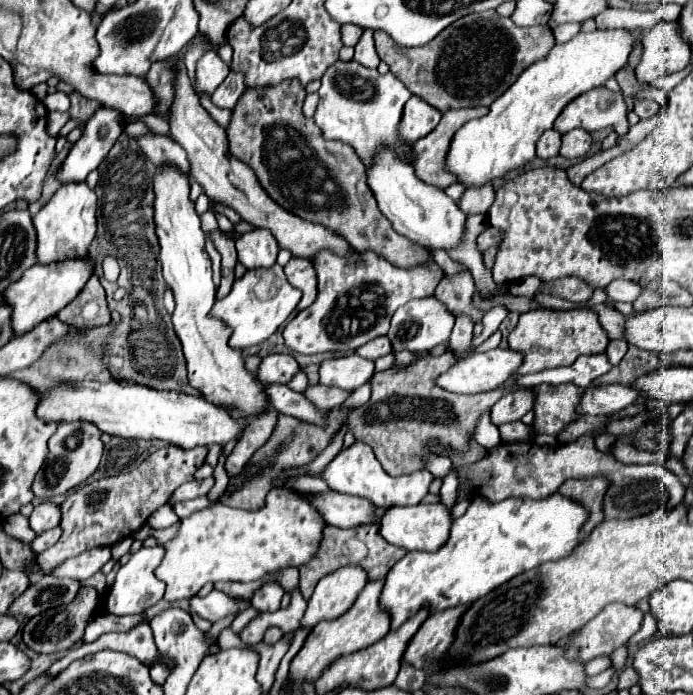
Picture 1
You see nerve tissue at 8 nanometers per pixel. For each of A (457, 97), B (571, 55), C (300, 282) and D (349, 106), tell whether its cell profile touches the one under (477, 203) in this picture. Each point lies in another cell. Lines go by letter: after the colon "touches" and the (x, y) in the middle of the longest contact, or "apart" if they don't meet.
A: apart
B: touches (478, 185)
C: apart
D: apart

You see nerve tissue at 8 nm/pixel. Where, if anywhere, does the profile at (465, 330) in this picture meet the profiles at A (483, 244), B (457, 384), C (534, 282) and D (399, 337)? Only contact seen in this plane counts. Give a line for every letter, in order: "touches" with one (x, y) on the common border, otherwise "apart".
A: apart
B: touches (467, 354)
C: apart
D: touches (451, 330)

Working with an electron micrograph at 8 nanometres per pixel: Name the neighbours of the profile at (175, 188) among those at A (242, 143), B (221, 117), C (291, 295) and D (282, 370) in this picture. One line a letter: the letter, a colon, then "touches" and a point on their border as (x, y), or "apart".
A: apart
B: apart
C: touches (225, 325)
D: touches (259, 380)

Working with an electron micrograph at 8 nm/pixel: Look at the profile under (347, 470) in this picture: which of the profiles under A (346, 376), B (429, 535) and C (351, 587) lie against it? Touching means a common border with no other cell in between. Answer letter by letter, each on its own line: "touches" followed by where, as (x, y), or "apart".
A: apart
B: touches (403, 505)
C: apart

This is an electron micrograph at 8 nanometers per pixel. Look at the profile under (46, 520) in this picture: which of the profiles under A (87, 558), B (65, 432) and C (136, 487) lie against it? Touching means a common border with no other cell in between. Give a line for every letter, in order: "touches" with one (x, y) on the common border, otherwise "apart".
A: apart
B: touches (44, 501)
C: touches (60, 515)

